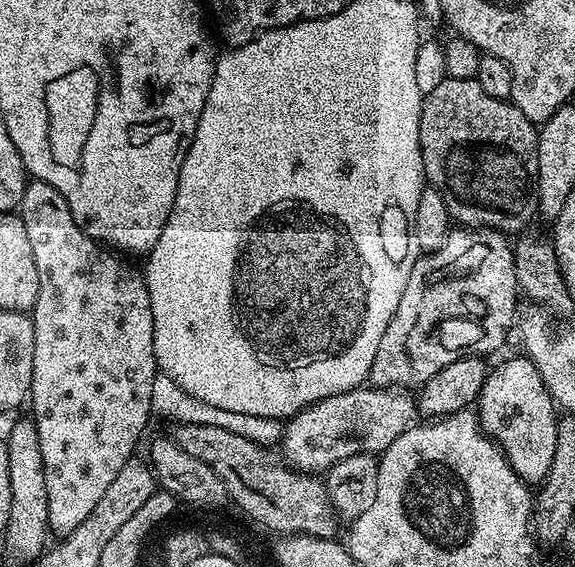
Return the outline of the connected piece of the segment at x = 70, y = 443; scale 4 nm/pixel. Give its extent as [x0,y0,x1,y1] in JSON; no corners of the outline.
[17,180,157,536]

